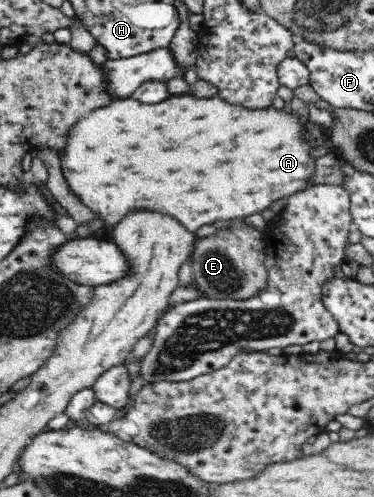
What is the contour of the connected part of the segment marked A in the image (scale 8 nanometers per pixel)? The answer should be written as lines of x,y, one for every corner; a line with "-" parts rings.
172,96
160,104
142,104
132,97
126,100
116,100
110,102
108,106
93,110
91,113
85,114
71,130
66,134
66,146
60,150
59,160
62,162
62,172
64,178
68,182
68,188
82,200
82,204
86,204
96,218
104,220
104,230
112,230
126,214
136,212
136,210
152,210
152,212
162,212
162,214
170,214
172,218
176,218
180,224
184,224
190,232
196,233
196,230
204,224
212,224
216,220
234,220
234,218
248,217
250,214
262,212
269,207
277,207
280,198
290,196
294,192
306,190
309,186
306,182
314,176
314,160
310,158
310,150
320,146
326,136
330,137
331,130
320,128
312,128
310,130
310,140
304,142
300,136
300,118
296,114
290,114
290,111
276,110
276,108
268,108
268,110
244,110
240,106
232,106
220,98
192,98
192,96

